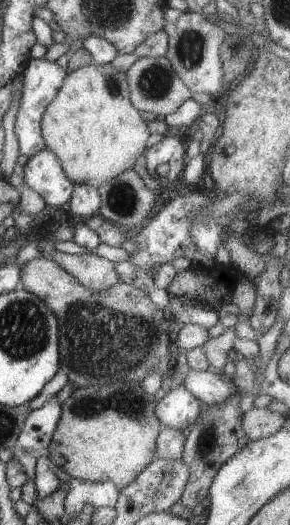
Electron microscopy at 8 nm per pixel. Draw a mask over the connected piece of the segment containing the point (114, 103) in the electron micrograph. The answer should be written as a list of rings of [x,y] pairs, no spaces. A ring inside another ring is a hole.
[[[91,60],[87,65],[66,72],[59,89],[43,110],[40,130],[46,150],[55,156],[72,184],[82,183],[97,188],[103,182],[108,182],[121,172],[131,169],[141,156],[150,133],[147,123],[141,120],[128,97],[126,74],[113,68],[110,63],[98,64]]]

